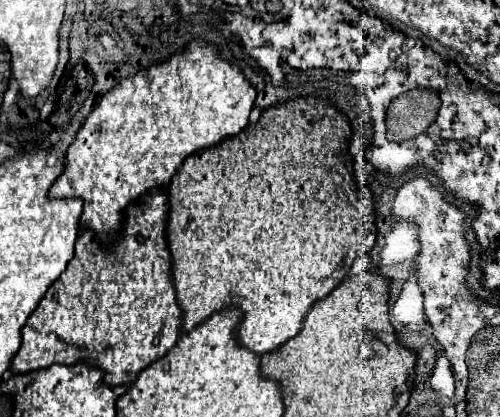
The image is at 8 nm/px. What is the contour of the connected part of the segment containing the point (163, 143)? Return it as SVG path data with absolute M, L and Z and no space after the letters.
M191 39L183 53L121 79L109 93L101 97L99 105L91 111L75 135L75 141L69 145L65 155L65 171L51 187L49 197L81 197L85 201L81 229L85 225L93 227L93 231L97 231L97 239L107 243L113 239L113 235L117 235L117 227L121 227L121 211L131 201L145 195L145 189L167 187L177 167L193 151L199 151L199 147L211 147L213 143L221 143L221 139L243 131L249 123L255 97L255 87L245 79L237 65L221 59L217 45Z

